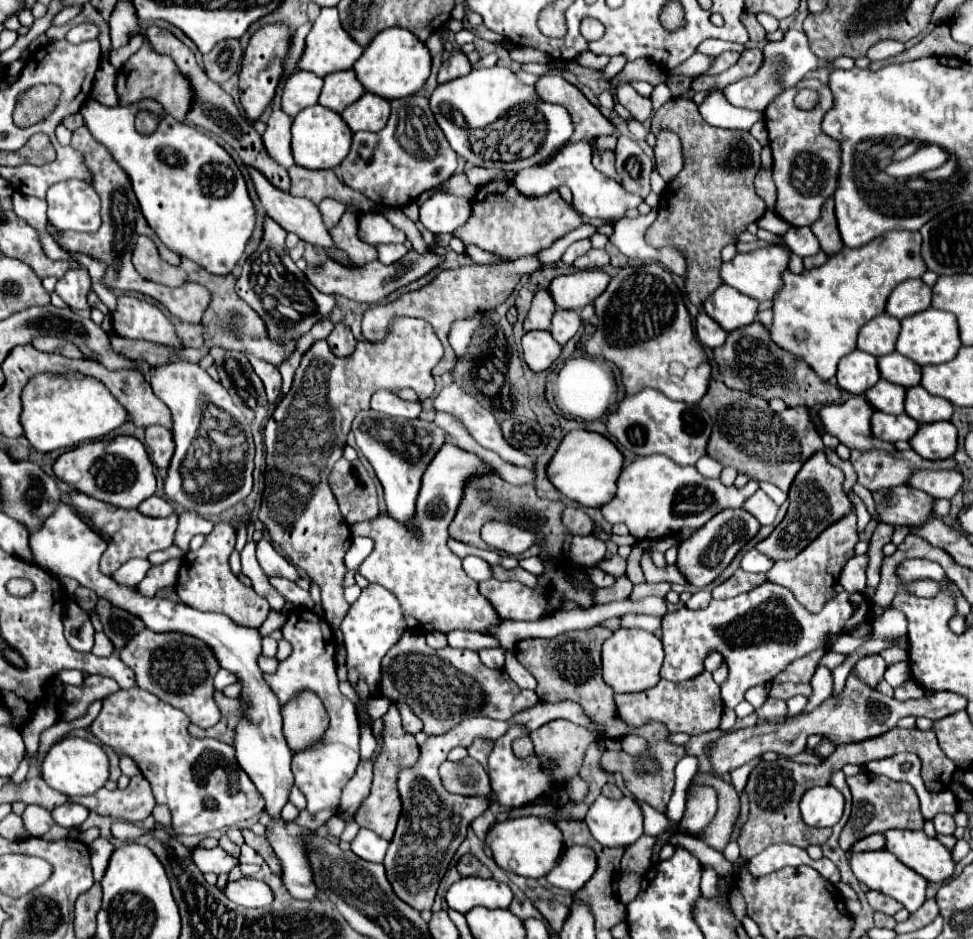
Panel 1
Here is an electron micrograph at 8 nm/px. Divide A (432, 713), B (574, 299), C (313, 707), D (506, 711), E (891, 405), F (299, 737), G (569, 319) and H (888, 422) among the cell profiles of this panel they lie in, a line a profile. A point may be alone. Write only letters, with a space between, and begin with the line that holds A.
A D
B
C F
E
G
H

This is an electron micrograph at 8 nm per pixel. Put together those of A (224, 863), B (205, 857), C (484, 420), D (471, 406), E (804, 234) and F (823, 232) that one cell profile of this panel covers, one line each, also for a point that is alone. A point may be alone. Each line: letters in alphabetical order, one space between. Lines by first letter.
A B
C D
E
F

